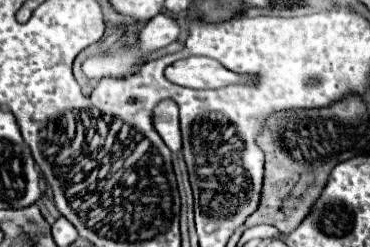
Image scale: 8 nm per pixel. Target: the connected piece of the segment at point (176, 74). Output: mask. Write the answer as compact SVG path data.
M187 57L169 65L165 77L175 85L191 89L217 89L243 81L241 75L225 69L221 63L209 57Z

